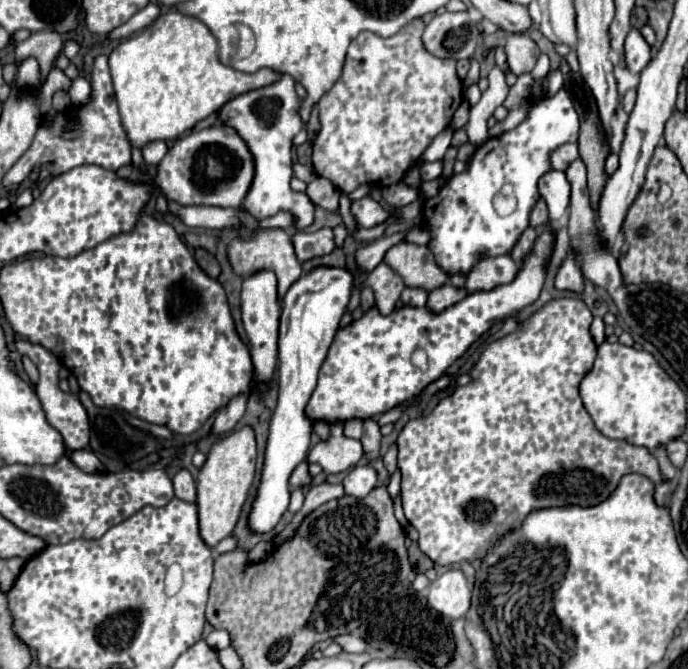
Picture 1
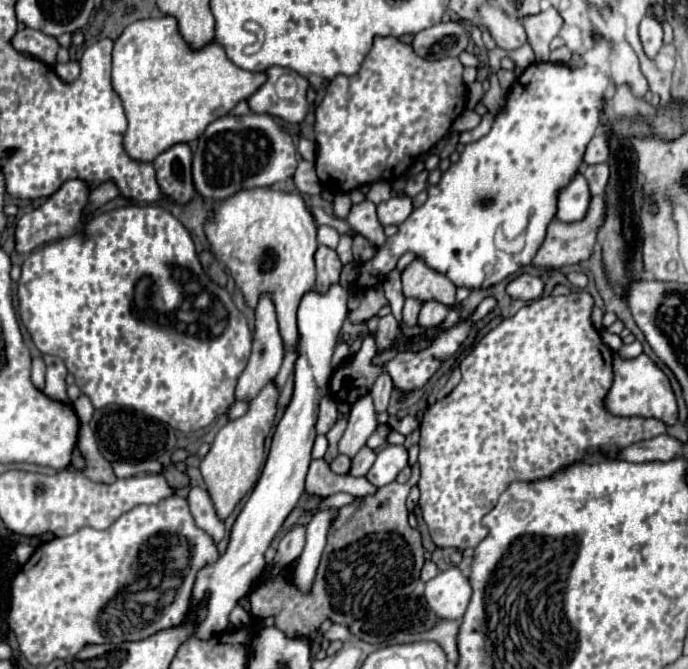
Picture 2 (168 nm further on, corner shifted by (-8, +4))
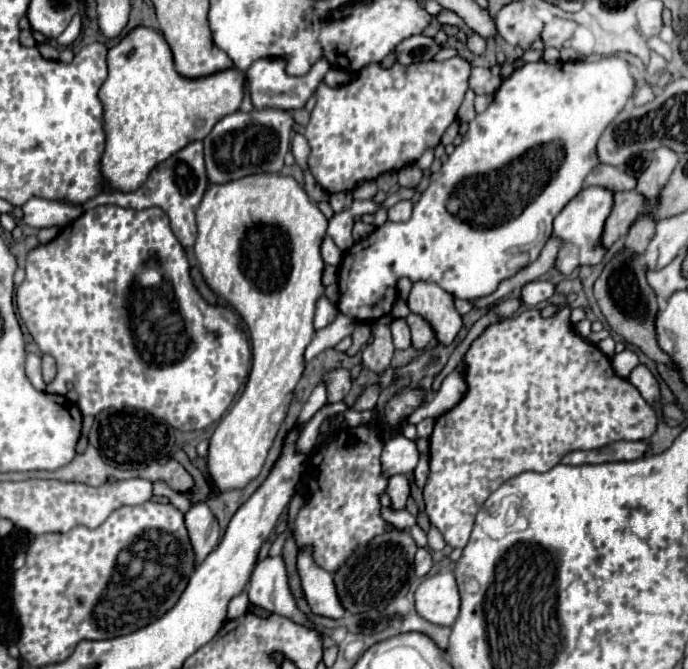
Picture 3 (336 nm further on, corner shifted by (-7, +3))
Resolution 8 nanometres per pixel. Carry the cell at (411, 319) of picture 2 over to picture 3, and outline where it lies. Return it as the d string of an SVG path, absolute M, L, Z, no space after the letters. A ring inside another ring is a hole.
M394 319L390 323L390 329L392 329L392 339L394 339L396 349L410 347L410 327L408 327L406 319Z

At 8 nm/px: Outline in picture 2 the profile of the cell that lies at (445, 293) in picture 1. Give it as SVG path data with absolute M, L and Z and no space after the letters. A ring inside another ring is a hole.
M431 300L431 302L425 302L423 304L423 308L421 308L421 312L419 312L419 326L423 328L423 330L429 330L429 328L435 328L435 326L439 326L441 322L443 322L443 318L447 316L447 306L443 306L441 302L435 302L435 300Z

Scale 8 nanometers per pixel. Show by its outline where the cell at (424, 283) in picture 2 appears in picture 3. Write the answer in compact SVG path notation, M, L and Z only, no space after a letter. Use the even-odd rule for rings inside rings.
M416 281L408 295L408 307L412 313L430 321L436 331L436 339L444 345L452 343L462 327L462 319L454 307L454 297L436 283Z

